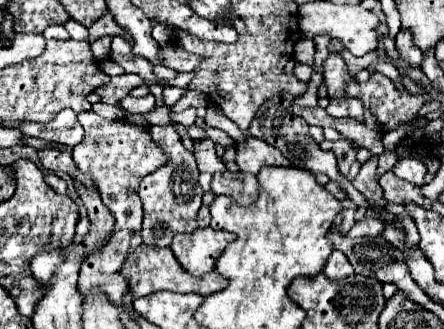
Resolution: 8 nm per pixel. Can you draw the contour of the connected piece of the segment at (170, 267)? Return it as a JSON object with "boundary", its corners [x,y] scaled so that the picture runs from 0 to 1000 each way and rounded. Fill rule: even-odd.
{"boundary":[[[315,742],[302,766],[288,772],[284,784],[284,802],[279,815],[270,821],[270,833],[288,851],[288,869],[293,869],[293,888],[302,906],[315,906],[315,900],[333,900],[351,881],[383,881],[383,888],[437,888],[437,894],[450,894],[450,900],[468,900],[468,894],[482,894],[491,881],[500,881],[514,851],[500,845],[495,833],[486,827],[473,827],[464,839],[428,839],[401,796],[396,784],[387,778],[387,760],[383,754],[351,754],[351,748],[333,748],[333,742]]]}

